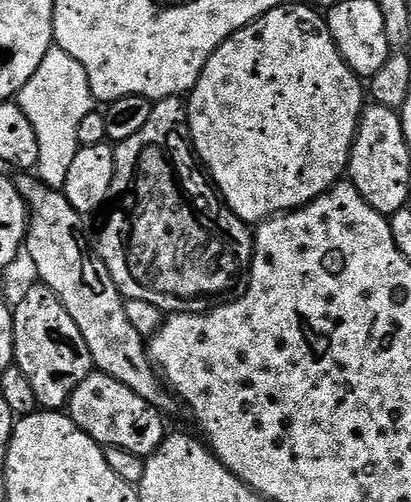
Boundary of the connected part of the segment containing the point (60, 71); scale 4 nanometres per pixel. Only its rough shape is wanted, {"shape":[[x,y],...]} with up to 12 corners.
{"shape":[[53,45],[16,100],[35,128],[34,170],[63,190],[98,107],[87,72]]}

